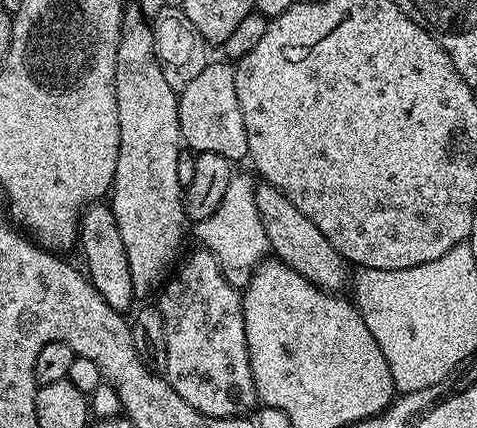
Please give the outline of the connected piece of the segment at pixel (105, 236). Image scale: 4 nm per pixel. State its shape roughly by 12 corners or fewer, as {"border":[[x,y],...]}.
{"border":[[107,202],[80,214],[83,270],[106,305],[137,296],[126,245]]}

